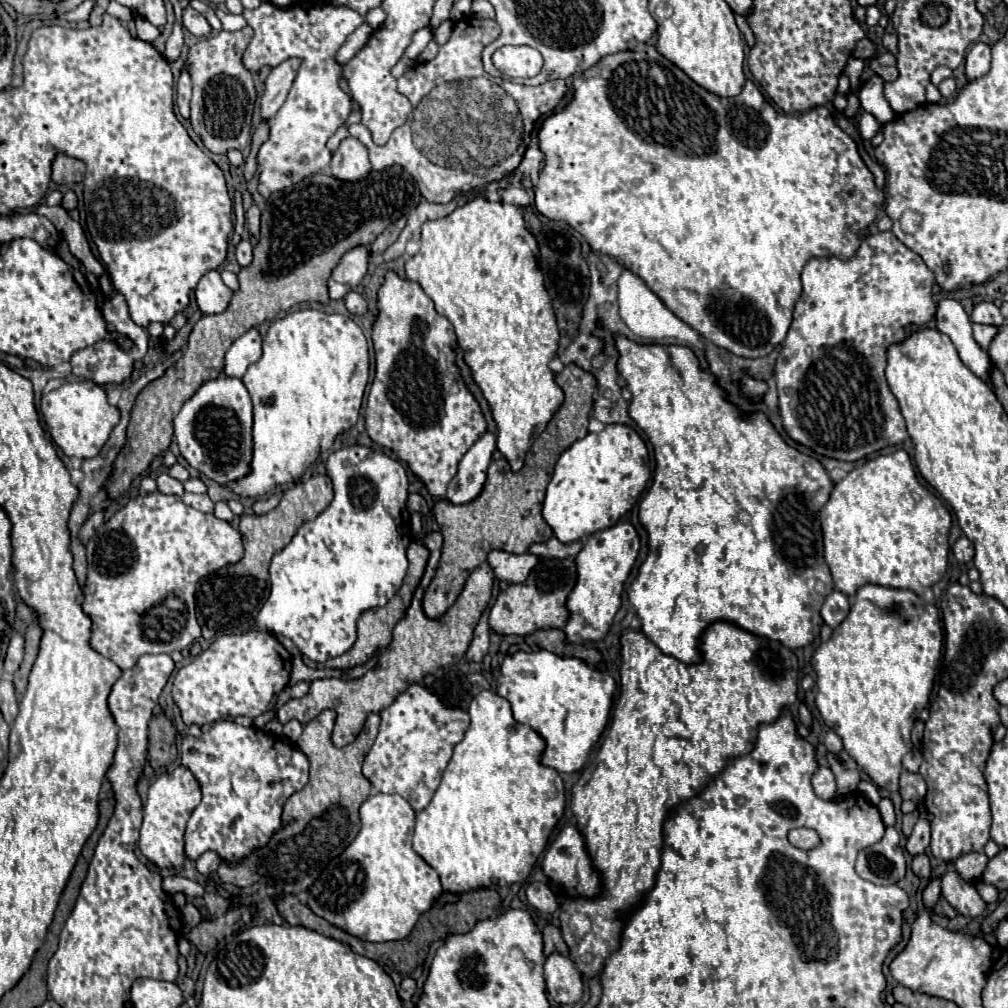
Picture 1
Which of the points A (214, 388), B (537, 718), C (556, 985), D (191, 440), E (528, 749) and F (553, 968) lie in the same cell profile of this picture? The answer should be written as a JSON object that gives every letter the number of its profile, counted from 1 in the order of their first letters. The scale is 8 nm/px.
{"A":1,"B":2,"C":3,"D":1,"E":4,"F":3}

